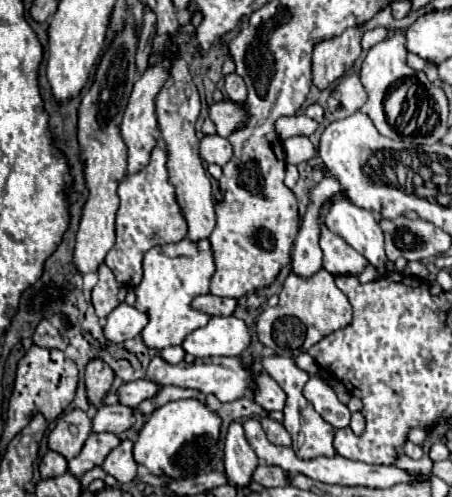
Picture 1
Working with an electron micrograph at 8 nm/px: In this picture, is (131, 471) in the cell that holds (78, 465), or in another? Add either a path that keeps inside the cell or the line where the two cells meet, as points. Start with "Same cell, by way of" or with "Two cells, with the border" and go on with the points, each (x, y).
Two cells, with the border (101, 466), (107, 455), (119, 445), (120, 440)

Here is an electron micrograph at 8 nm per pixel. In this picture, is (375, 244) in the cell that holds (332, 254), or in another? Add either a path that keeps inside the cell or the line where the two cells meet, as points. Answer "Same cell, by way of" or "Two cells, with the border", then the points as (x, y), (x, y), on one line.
Two cells, with the border (344, 197), (336, 200), (336, 203), (331, 205), (325, 223), (331, 231), (340, 235), (340, 238), (345, 239), (355, 251), (363, 255), (370, 264)

